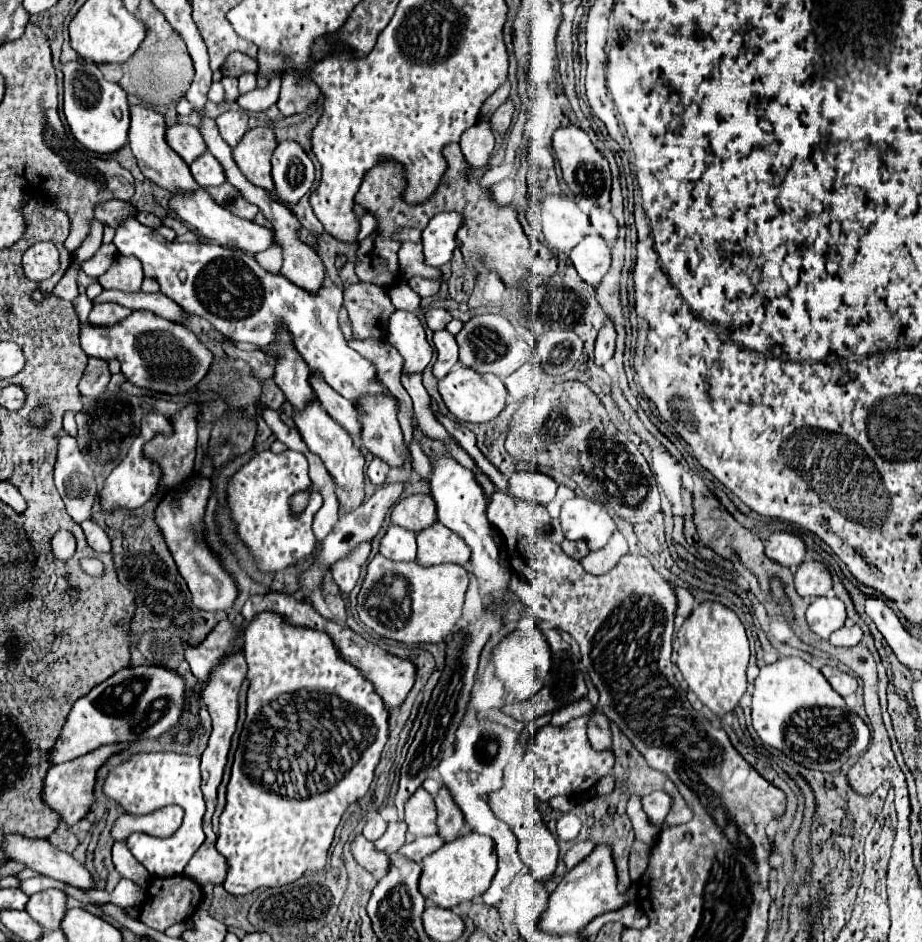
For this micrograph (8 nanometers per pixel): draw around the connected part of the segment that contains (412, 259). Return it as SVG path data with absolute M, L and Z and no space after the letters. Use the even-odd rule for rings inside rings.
M405 242L399 250L399 264L401 264L401 272L407 278L413 278L413 276L421 276L421 278L429 278L429 280L441 280L443 278L439 268L427 266L419 244Z

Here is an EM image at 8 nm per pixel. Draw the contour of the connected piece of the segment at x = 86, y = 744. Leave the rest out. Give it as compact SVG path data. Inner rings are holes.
M143 664L115 672L73 704L55 746L49 750L51 766L79 758L91 750L97 750L99 746L163 736L179 722L183 714L185 690L185 678L167 666Z

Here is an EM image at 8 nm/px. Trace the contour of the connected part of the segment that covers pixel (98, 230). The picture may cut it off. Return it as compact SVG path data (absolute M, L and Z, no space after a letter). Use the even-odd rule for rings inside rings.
M91 220L91 230L87 238L81 242L81 246L73 252L71 266L81 266L83 262L91 258L95 250L101 246L101 236L103 236L103 224L97 220Z

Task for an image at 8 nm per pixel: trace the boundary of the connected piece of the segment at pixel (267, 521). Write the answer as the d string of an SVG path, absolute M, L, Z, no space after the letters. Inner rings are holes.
M271 450L257 452L247 464L243 464L227 482L227 510L235 524L237 540L243 542L259 572L275 574L279 570L299 566L313 556L317 538L311 530L311 520L321 508L321 496L311 494L309 506L297 518L289 516L289 496L297 490L307 490L311 484L307 476L307 458L301 452L285 450L273 454Z

